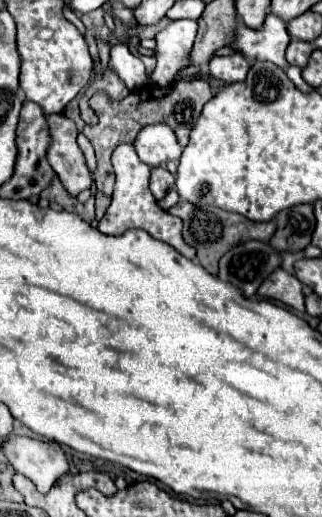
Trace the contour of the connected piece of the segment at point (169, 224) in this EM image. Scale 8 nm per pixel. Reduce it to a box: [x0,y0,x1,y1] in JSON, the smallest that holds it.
[98,144,196,258]

